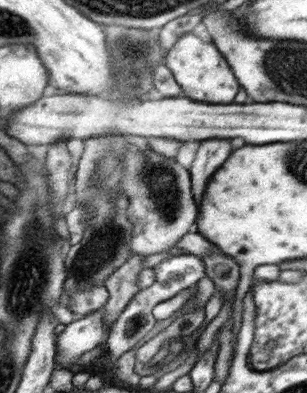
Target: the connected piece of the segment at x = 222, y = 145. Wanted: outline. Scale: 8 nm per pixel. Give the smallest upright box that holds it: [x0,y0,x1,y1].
[189,138,231,206]

